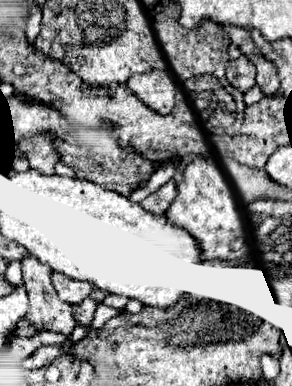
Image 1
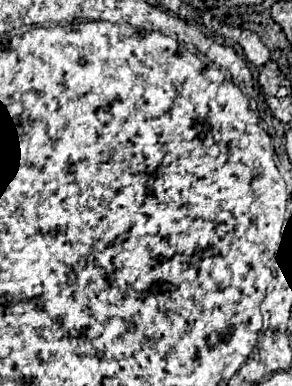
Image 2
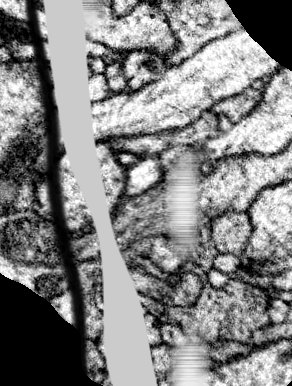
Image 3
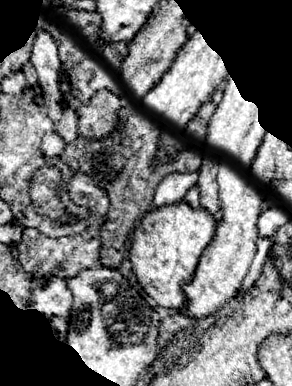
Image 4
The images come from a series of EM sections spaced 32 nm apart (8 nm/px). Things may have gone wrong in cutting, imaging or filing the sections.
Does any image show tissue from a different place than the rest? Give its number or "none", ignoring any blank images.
2

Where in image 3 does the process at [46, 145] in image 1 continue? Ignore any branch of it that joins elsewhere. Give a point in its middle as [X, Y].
[234, 108]

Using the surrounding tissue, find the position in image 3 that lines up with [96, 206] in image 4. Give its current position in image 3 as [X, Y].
[139, 251]

